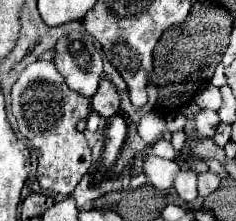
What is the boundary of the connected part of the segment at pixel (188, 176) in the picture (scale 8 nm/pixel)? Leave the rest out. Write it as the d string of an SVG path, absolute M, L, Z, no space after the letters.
M191 169L179 171L179 173L175 175L175 179L173 179L173 187L175 187L177 195L179 195L183 201L193 203L193 201L197 199L197 191L195 191L195 187L197 187L197 173L191 171Z

